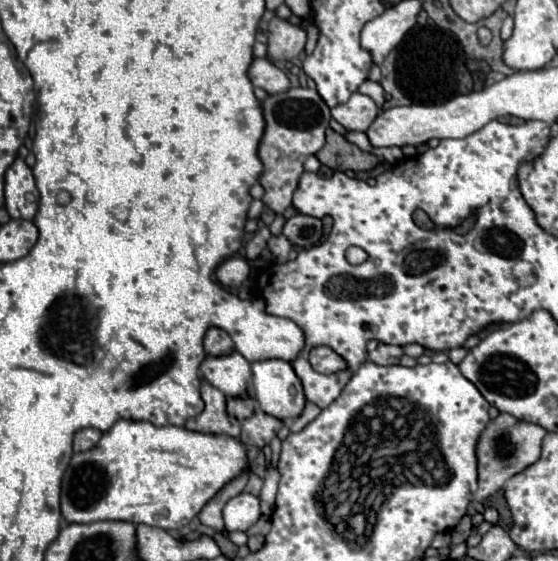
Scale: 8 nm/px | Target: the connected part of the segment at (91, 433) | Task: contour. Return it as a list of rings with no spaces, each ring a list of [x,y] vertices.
[[[84,428],[80,432],[76,432],[74,436],[74,452],[84,452],[90,450],[98,440],[100,440],[102,432],[96,428]]]

